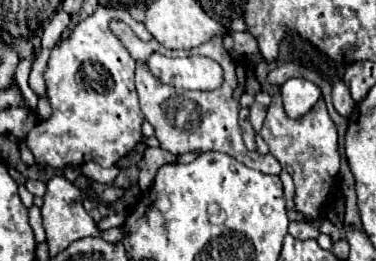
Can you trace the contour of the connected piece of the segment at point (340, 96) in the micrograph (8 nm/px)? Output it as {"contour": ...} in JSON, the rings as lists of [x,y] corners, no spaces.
{"contour":[[[337,82],[333,86],[333,106],[345,118],[349,118],[349,114],[355,108],[355,102],[353,102],[353,98],[351,98],[351,94],[349,94],[349,90],[347,90],[347,86],[343,82]]]}

